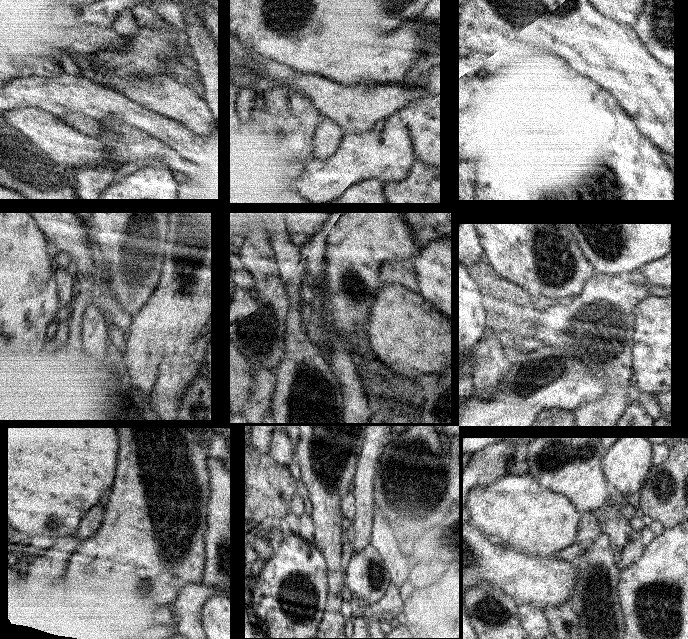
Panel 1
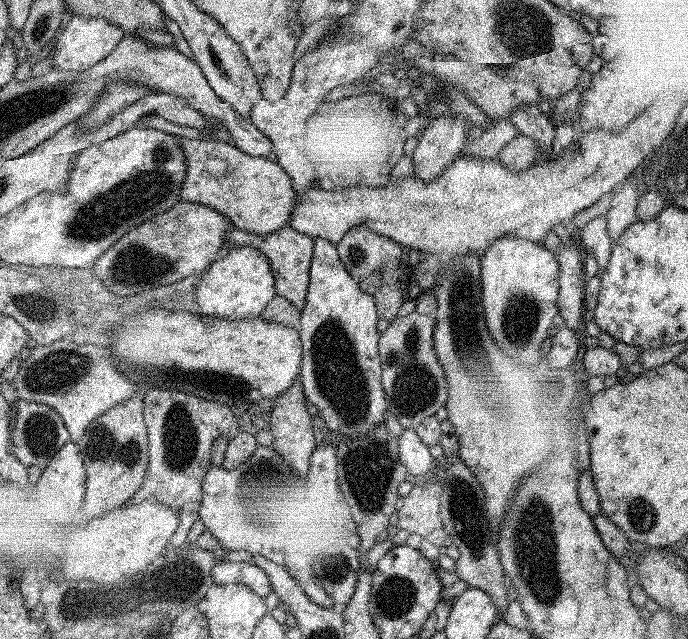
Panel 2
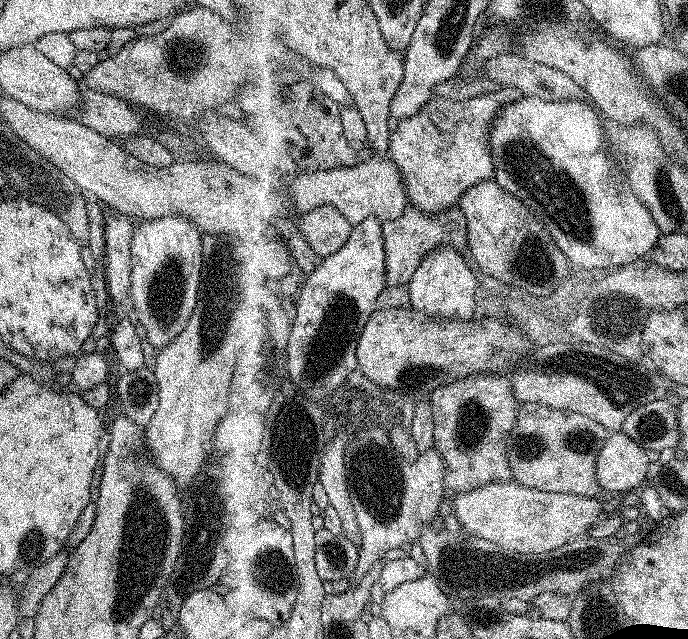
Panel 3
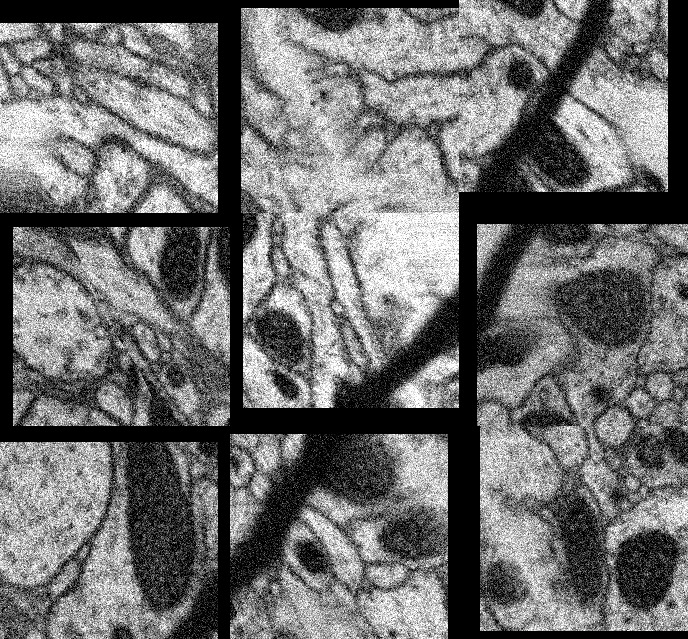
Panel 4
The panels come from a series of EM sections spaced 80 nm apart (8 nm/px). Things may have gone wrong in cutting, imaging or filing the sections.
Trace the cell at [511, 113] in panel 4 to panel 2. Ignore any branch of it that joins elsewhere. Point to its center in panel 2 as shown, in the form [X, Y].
[248, 189]

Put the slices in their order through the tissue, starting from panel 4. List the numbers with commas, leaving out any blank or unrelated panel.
4, 1, 3, 2

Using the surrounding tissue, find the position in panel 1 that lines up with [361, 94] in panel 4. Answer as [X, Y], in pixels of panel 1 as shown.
[319, 98]

